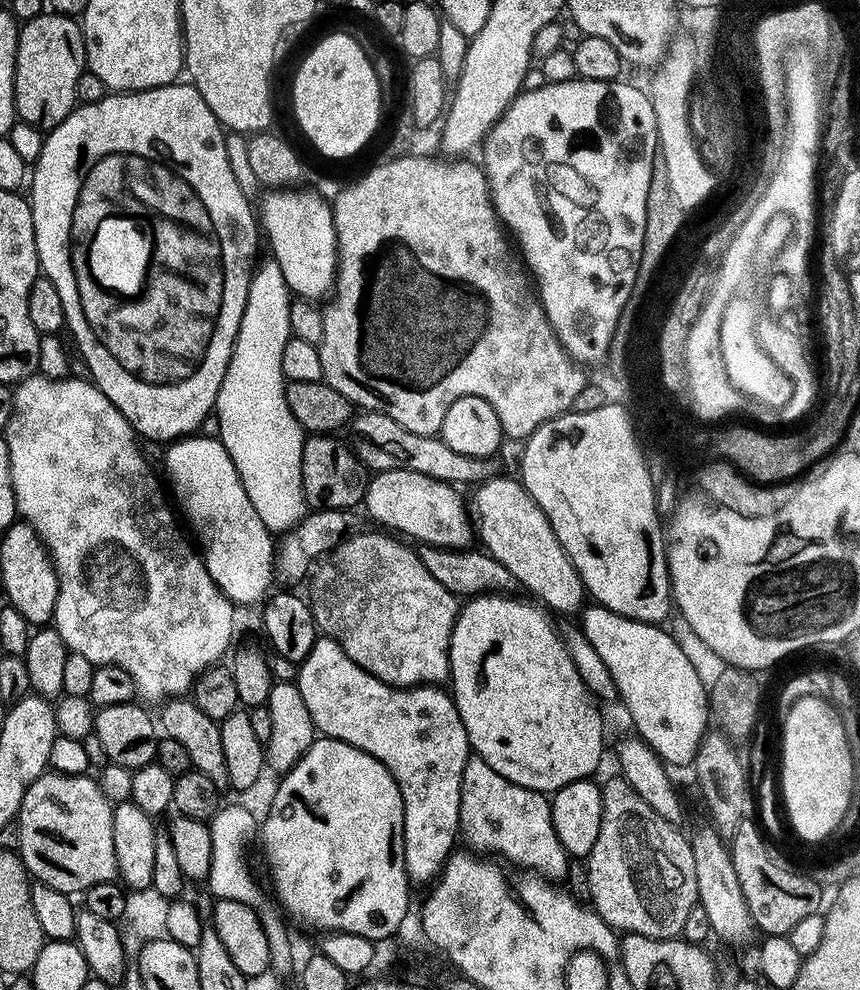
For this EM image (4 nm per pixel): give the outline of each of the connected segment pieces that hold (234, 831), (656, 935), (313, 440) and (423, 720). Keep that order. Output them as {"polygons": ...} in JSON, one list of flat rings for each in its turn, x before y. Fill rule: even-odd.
{"polygons":[[[225,803,212,816,210,821,210,838,212,839,212,857,210,858,210,874,206,881,212,887,216,900,242,902,242,906,250,906,258,914,264,927,264,937,268,943,268,962,271,971,288,972,292,968,292,936,284,926,281,911,277,905,264,897,258,881,252,877,248,869,248,860,244,851,248,848,248,839,258,832,258,816,240,804]],[[623,778,615,779,603,781,600,789,602,794,602,824,598,826,598,838,595,839,594,846,586,858,586,864,588,864,588,892,592,895,591,907,617,933,627,934,633,932,634,934,649,936,655,940,670,940,679,937,691,908,698,904,698,874,694,874,692,841,685,833,683,836,679,832,681,829,677,825,666,822,666,818,662,818,659,814,654,814,654,810,650,810,650,806,646,806,646,802,642,802,642,798,638,798,638,790,634,790,634,786,627,784]],[[312,434,304,441,302,454,302,482,307,507,312,510,321,508,355,509,361,503,368,489,369,473,356,459,351,447,339,444,328,434]],[[327,638,316,639,310,654,306,654,304,661,298,665,294,682,302,694,302,702,306,702,306,710,310,710,310,718,314,722,317,733,320,736,328,736,332,740,346,742,350,746,354,746,358,750,378,758,384,763,386,770,390,770,394,782,398,782,398,790,402,794,402,802,404,803,404,870,408,873,409,881,413,885,424,883,424,885,427,885,429,882,435,881,436,877,440,874,441,868,444,867,445,861,448,860,448,857,454,851,452,843,458,840,458,833,460,831,460,787,462,786,464,767,470,758,470,745,468,743,468,735,466,734,466,726,462,726,462,718,456,709,455,700,452,699,445,689,443,692,440,686,391,688,386,682,374,678,374,674,362,670,362,666,358,666,358,662,354,662,354,658,350,658,350,654,346,654,346,650,342,650,342,646,338,646,338,642]]]}

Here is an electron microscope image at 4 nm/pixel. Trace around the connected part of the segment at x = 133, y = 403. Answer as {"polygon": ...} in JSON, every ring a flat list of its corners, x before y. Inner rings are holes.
{"polygon":[[191,82,180,83,163,84,141,92,104,94,108,96,101,100,92,100,89,104,81,103,72,109,72,113,57,128,51,129,45,135,42,154,36,159,30,172,30,203,38,262,42,275,50,278,50,282,54,282,58,289,62,311,66,314,64,326,67,335,72,335,72,340,88,367,87,375,91,383,96,385,96,389,106,394,106,398,110,398,112,405,128,419,128,423,141,437,149,436,152,440,164,440,163,442,193,435,213,415,218,390,222,386,238,326,242,322,242,310,246,310,248,282,258,267,256,251,262,248,262,232,258,227,257,213,253,205,252,208,248,205,251,204,249,197,238,186,233,171,230,170,230,162,227,161,225,129,210,110,210,106,206,106,202,94,198,94,196,85]]}

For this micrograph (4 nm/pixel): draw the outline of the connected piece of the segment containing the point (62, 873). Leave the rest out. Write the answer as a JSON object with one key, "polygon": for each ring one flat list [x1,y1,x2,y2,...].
{"polygon":[[48,770,28,787,26,798,22,798,18,855,33,881,59,892,83,894,90,886,113,882,118,876,118,862,114,858,114,804,100,788,99,779,90,777]]}

